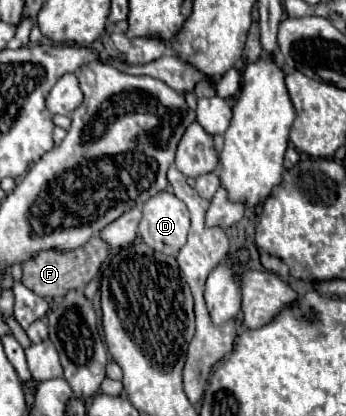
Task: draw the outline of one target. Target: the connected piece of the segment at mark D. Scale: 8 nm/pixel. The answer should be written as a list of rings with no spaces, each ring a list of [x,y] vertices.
[[[160,192],[144,204],[142,214],[144,216],[138,226],[140,238],[152,250],[176,256],[178,250],[186,244],[190,230],[186,204],[172,192]]]

